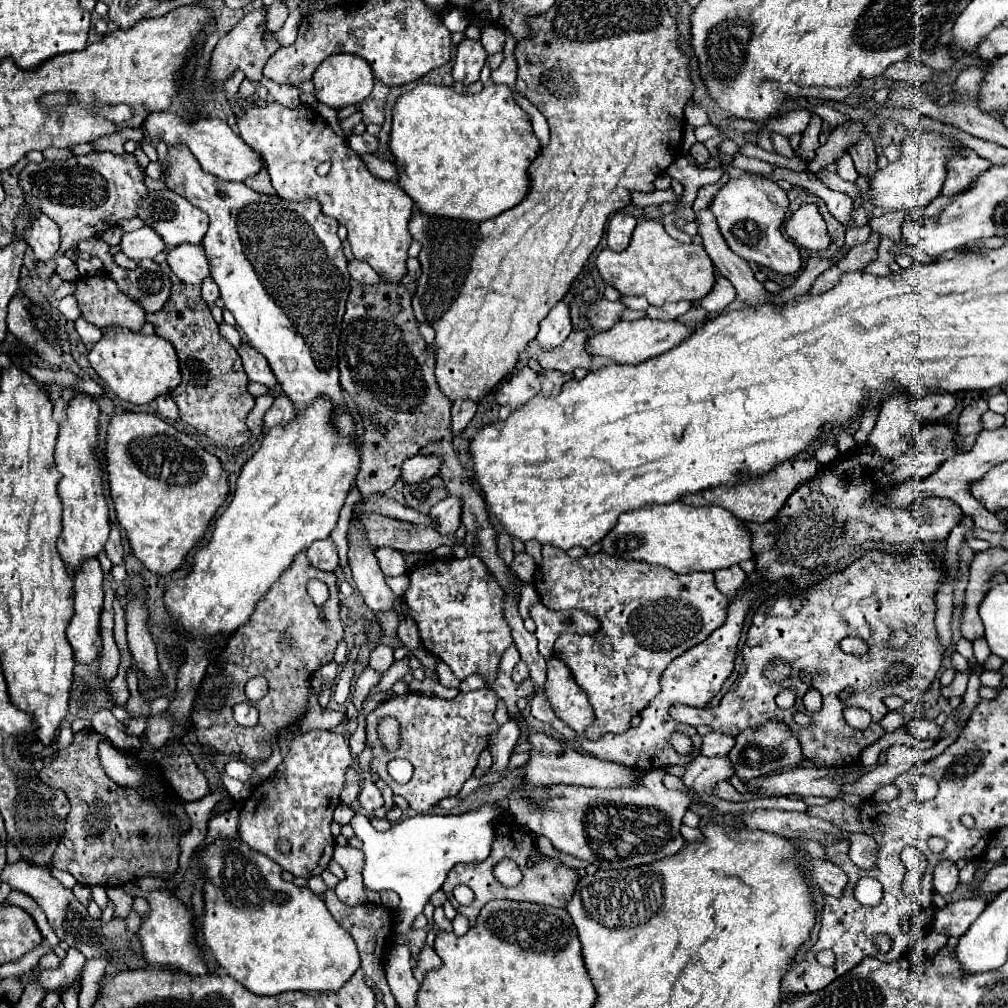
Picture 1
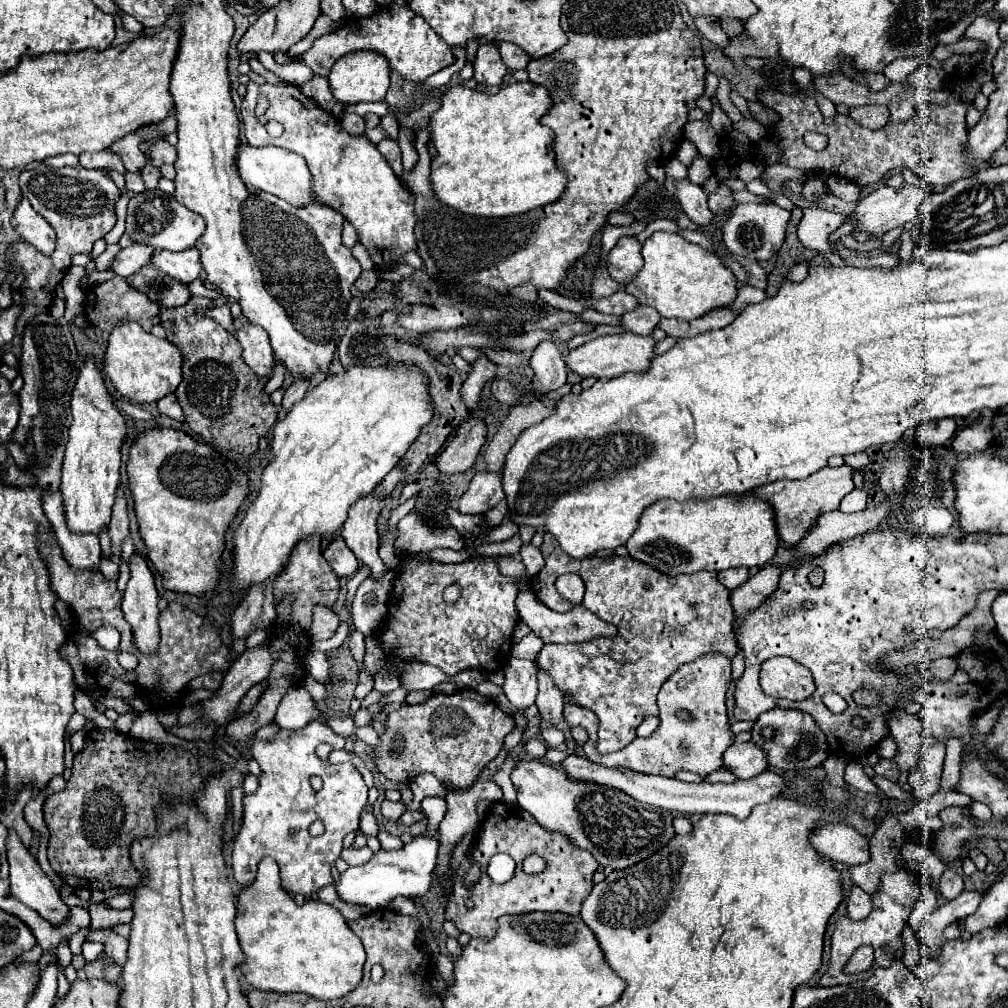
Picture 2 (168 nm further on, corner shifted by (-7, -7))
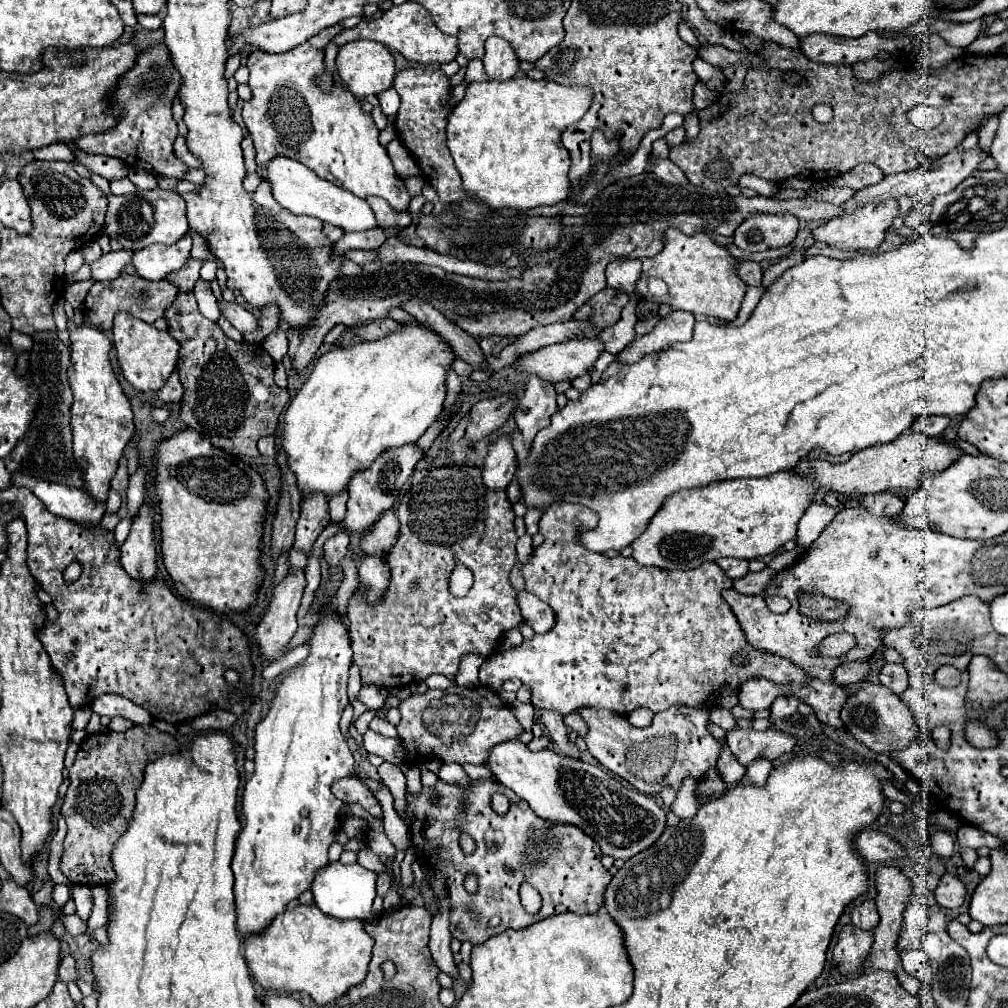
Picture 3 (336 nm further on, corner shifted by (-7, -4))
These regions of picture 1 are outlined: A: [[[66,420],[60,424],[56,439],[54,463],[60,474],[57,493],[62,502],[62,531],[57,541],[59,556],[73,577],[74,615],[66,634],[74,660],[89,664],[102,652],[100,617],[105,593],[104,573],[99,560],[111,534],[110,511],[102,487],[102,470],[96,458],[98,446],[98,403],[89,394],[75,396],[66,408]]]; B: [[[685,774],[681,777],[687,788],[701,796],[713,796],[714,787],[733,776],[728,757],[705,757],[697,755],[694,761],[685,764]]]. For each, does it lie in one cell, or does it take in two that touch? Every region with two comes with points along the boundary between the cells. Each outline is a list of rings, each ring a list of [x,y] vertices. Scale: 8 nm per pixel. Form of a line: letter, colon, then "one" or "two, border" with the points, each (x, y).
A: two, border (96, 558), (88, 559), (74, 576)
B: one

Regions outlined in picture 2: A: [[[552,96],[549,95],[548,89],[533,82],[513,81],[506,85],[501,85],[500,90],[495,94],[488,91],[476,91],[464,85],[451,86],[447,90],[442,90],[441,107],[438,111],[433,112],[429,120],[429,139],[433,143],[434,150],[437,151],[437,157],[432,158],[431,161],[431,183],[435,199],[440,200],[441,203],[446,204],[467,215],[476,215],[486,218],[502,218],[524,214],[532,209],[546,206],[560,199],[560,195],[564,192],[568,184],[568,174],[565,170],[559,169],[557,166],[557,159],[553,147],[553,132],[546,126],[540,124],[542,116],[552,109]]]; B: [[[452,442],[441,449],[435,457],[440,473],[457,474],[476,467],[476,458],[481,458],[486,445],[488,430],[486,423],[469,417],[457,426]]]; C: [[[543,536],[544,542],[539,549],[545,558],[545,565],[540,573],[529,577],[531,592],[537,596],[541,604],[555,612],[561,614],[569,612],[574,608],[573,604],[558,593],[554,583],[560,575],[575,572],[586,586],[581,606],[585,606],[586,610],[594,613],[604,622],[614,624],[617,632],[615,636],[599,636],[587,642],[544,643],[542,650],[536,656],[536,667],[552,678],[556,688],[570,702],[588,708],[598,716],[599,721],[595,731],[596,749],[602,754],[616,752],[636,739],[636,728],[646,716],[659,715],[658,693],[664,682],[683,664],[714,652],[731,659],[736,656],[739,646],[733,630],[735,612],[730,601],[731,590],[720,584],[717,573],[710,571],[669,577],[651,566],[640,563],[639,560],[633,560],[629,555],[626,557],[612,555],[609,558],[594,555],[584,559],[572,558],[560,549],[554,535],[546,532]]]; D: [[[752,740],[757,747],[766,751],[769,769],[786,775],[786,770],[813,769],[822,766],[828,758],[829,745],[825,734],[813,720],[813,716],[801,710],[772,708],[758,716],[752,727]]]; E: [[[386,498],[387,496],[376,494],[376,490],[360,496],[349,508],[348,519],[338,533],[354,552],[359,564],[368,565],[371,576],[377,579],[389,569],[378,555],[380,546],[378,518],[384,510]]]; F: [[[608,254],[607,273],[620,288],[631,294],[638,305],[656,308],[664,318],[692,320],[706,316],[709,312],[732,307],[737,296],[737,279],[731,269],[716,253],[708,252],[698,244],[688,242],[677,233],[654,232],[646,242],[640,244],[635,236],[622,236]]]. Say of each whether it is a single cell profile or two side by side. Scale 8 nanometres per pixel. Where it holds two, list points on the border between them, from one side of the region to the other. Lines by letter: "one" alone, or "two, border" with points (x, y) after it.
A: one
B: one
C: one
D: one
E: one
F: two, border (643, 245), (640, 251), (643, 260), (642, 266), (624, 288)

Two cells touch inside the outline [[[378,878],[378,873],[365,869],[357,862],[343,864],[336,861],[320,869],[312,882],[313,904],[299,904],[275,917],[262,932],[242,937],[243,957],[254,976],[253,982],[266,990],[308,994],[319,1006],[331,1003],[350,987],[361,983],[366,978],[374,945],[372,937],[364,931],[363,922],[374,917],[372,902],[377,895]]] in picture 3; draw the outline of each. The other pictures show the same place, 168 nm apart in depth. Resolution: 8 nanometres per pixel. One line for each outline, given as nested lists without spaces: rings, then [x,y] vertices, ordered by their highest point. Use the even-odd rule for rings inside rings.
[[[340,861],[325,865],[320,869],[313,879],[311,891],[313,893],[313,904],[320,908],[322,913],[337,917],[337,919],[371,920],[374,917],[372,902],[376,897],[376,888],[379,874],[365,869],[357,862],[343,864]]]
[[[299,904],[296,908],[285,911],[285,913],[279,914],[277,917],[272,920],[268,926],[266,926],[262,932],[256,934],[249,934],[243,936],[243,957],[247,961],[247,966],[249,972],[254,976],[253,982],[259,983],[266,990],[280,990],[287,993],[303,993],[308,994],[310,998],[313,999],[313,1002],[319,1006],[324,1006],[334,999],[338,999],[341,995],[344,995],[350,989],[350,987],[355,987],[356,984],[359,984],[366,978],[369,963],[372,957],[372,947],[374,941],[370,935],[366,934],[363,927],[363,921],[357,919],[337,919],[337,917],[332,917],[322,913],[320,908],[317,908],[316,904],[302,905]]]

